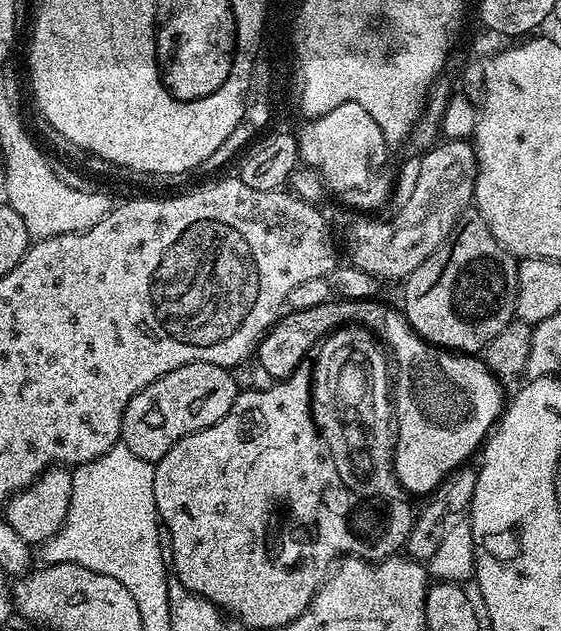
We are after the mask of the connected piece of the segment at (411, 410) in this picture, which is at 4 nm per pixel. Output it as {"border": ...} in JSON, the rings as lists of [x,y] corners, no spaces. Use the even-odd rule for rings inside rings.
{"border":[[[330,298],[330,300],[328,300],[327,302],[323,302],[319,306],[310,306],[308,308],[308,310],[289,310],[289,311],[286,311],[284,314],[277,317],[277,321],[275,321],[275,323],[273,323],[271,325],[268,332],[266,332],[265,335],[262,336],[261,339],[257,341],[257,343],[255,345],[255,357],[257,356],[257,364],[258,364],[259,367],[262,368],[263,371],[266,372],[267,375],[273,376],[272,379],[274,381],[285,380],[286,378],[288,378],[288,376],[290,374],[292,374],[292,372],[294,370],[296,370],[296,368],[300,364],[306,363],[307,357],[310,355],[310,353],[312,353],[314,351],[314,349],[316,349],[318,347],[318,345],[320,345],[321,341],[324,340],[325,337],[329,335],[329,333],[335,331],[336,328],[339,328],[339,327],[342,327],[342,326],[349,326],[349,325],[360,326],[360,327],[372,332],[374,337],[380,338],[382,341],[384,341],[383,339],[385,339],[386,342],[389,343],[389,348],[390,349],[388,348],[388,351],[391,353],[391,356],[392,356],[391,351],[393,351],[393,356],[394,356],[395,359],[397,359],[397,372],[396,372],[396,368],[395,368],[395,451],[393,453],[393,471],[397,473],[397,481],[400,482],[402,488],[404,488],[406,492],[408,492],[410,494],[416,494],[416,492],[425,492],[424,494],[432,493],[433,489],[435,489],[439,486],[439,482],[442,480],[442,478],[445,475],[448,474],[448,472],[453,472],[457,468],[462,467],[462,465],[464,465],[466,463],[466,461],[468,461],[468,460],[465,460],[465,459],[467,459],[468,456],[471,455],[473,451],[475,451],[474,453],[476,453],[478,451],[478,449],[480,449],[482,447],[483,441],[486,439],[486,437],[488,437],[490,435],[491,429],[494,427],[494,425],[496,425],[496,423],[497,423],[502,411],[503,411],[503,399],[501,400],[501,388],[500,388],[499,385],[497,385],[497,384],[500,384],[499,380],[498,380],[498,377],[494,376],[493,373],[490,372],[489,367],[487,365],[485,365],[484,359],[478,358],[476,355],[473,355],[473,354],[454,354],[452,351],[449,351],[449,350],[446,350],[446,349],[443,349],[443,348],[438,348],[437,345],[431,344],[431,343],[429,343],[429,341],[421,339],[421,337],[418,336],[417,333],[413,331],[413,327],[411,327],[411,325],[409,325],[409,322],[408,322],[408,320],[405,319],[404,315],[402,315],[402,313],[400,311],[398,311],[398,309],[397,309],[397,312],[396,312],[395,309],[388,308],[388,306],[385,305],[383,301],[381,301],[381,298],[370,298],[368,300],[347,300],[347,299],[344,299],[344,298]]]}

